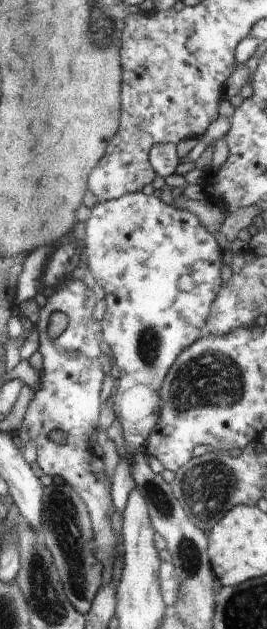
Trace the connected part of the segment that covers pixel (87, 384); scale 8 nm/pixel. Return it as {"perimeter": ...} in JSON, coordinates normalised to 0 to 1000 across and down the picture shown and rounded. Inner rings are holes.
{"perimeter":[[[281,440],[255,448],[243,456],[206,461],[206,466],[184,474],[180,483],[157,490],[154,510],[142,514],[154,526],[154,555],[150,560],[165,566],[165,598],[157,599],[161,615],[154,622],[135,623],[127,636],[109,645],[101,663],[94,668],[112,674],[112,692],[127,704],[142,711],[142,738],[165,747],[169,754],[221,755],[228,762],[266,777],[277,777],[311,795],[337,816],[345,830],[352,874],[360,882],[382,889],[393,898],[416,898],[419,884],[438,873],[442,863],[461,854],[461,817],[419,798],[419,765],[393,758],[393,739],[386,738],[382,707],[363,700],[363,672],[371,672],[371,618],[378,618],[378,606],[386,606],[386,590],[371,583],[371,545],[356,536],[356,517],[348,517],[348,488],[356,488],[356,472],[345,459],[333,459],[303,445],[303,440]],[[206,494],[228,494],[255,504],[255,520],[221,526],[210,539],[184,536],[180,526],[191,523],[191,501]],[[228,684],[251,692],[243,704],[210,704],[191,698],[187,688]]]}

